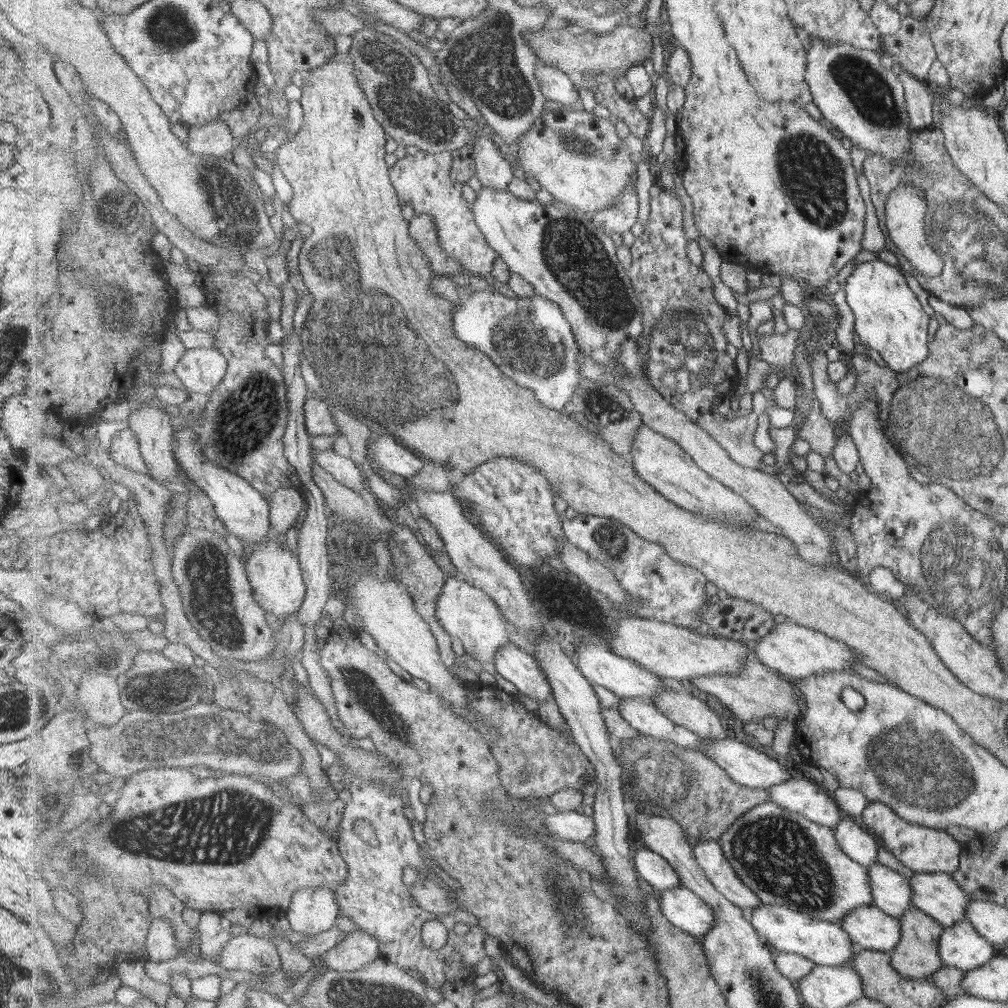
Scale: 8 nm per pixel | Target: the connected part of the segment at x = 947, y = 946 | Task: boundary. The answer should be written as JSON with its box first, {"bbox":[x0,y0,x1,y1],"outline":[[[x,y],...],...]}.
{"bbox":[937,919,993,972],"outline":[[[961,919],[941,931],[937,939],[937,956],[941,958],[941,964],[965,972],[989,962],[993,948],[967,920]]]}

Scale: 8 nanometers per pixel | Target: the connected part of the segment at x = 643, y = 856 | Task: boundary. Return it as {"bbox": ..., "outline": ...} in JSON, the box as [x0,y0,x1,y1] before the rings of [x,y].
{"bbox":[633,846,683,892],"outline":[[[635,846],[633,857],[636,871],[642,882],[654,892],[682,886],[683,882],[675,872],[675,868],[665,860],[664,856],[653,852],[649,847]]]}

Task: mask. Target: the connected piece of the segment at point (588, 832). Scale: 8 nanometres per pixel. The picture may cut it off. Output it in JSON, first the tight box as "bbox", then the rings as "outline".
{"bbox":[545,811,595,842],"outline":[[[567,811],[556,815],[547,815],[545,824],[551,834],[557,838],[575,842],[592,842],[595,836],[595,820],[583,815],[583,812]]]}

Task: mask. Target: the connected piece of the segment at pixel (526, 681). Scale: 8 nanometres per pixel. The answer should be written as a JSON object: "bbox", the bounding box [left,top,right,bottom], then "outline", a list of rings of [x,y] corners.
{"bbox":[493,643,553,703],"outline":[[[513,643],[500,648],[493,664],[503,678],[529,698],[543,703],[549,695],[553,696],[545,672],[538,668],[537,660],[527,651],[519,650]]]}

